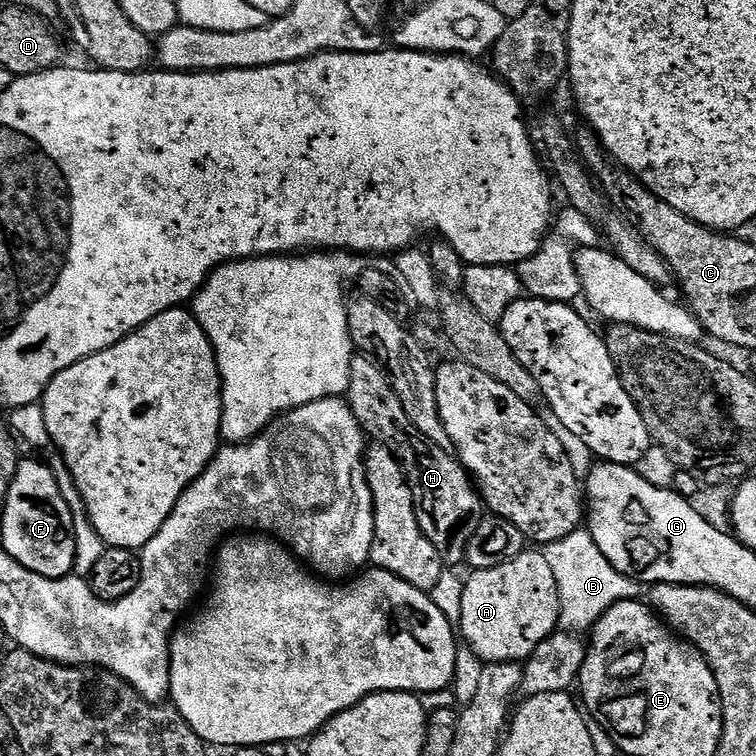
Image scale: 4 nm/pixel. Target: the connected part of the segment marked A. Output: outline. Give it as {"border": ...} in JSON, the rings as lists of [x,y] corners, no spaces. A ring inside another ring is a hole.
{"border":[[[525,550],[518,558],[506,562],[502,566],[478,568],[471,575],[472,577],[468,576],[464,580],[462,590],[462,612],[458,632],[463,643],[484,664],[497,664],[498,662],[515,664],[527,661],[528,657],[534,654],[536,647],[547,636],[557,631],[559,622],[559,590],[555,584],[554,573],[550,570],[543,551]]]}

